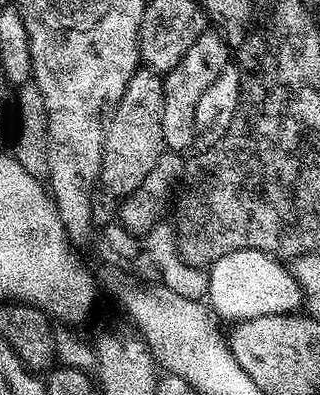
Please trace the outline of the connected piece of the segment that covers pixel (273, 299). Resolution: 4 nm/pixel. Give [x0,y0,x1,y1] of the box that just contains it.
[206,250,302,322]

